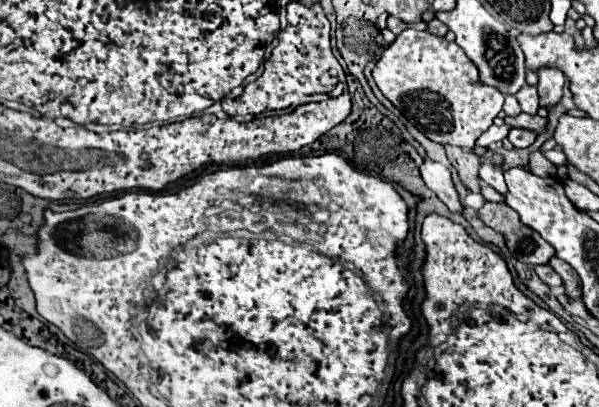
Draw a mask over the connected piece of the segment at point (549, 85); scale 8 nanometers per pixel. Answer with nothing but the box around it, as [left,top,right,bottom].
[538,67,564,105]

